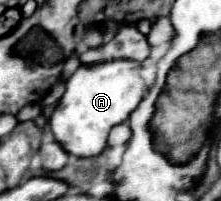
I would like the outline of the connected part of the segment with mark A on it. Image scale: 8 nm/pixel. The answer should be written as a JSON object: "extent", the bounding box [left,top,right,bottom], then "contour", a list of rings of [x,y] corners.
{"extent":[50,58,146,156],"contour":[[[116,58],[90,66],[80,64],[80,68],[66,80],[66,92],[50,118],[50,130],[68,154],[96,156],[106,148],[110,128],[128,122],[144,94],[146,84],[140,76],[140,62],[136,60]]]}

